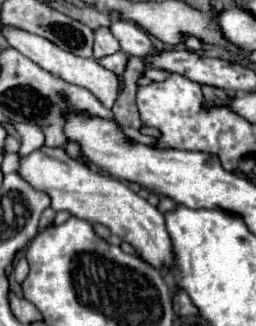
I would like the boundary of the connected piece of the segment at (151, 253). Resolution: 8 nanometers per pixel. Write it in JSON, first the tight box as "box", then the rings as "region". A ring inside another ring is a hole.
{"box":[17,146,173,270],"region":[[[41,146],[29,156],[19,156],[17,174],[25,182],[29,182],[35,190],[49,194],[51,208],[55,212],[67,210],[69,214],[81,220],[99,222],[107,226],[123,242],[129,242],[133,248],[137,248],[137,254],[147,264],[153,264],[159,270],[169,268],[169,260],[173,260],[173,252],[169,244],[169,234],[165,232],[163,214],[155,206],[151,206],[145,198],[129,190],[121,180],[97,172],[95,168],[83,164],[81,160],[71,158],[65,152],[65,148],[49,148],[49,146]]]}

